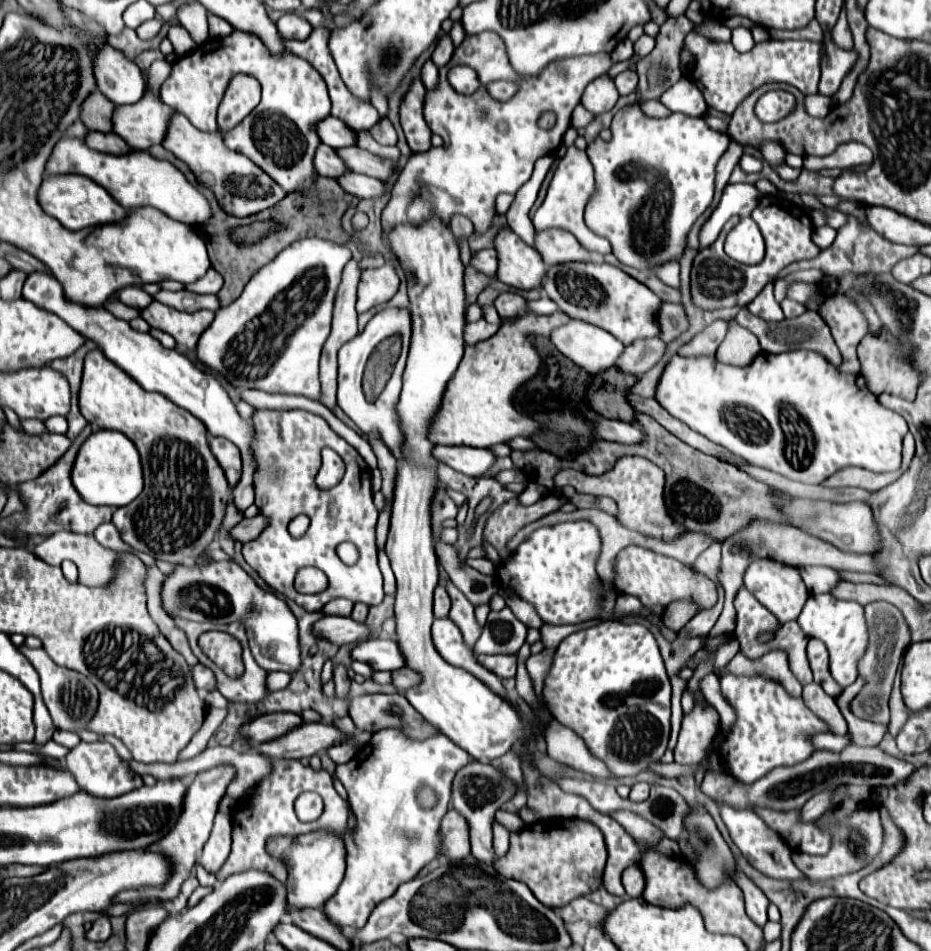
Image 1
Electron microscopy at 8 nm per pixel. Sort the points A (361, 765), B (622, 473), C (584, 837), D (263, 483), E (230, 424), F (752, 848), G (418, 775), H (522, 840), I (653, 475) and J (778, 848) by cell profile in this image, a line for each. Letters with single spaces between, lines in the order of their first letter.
A G
B I
C H
D
E
F J

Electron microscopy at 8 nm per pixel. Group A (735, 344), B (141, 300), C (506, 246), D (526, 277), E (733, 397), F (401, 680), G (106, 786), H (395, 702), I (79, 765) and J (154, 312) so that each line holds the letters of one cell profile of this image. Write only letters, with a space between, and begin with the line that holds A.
A
B
C D
E
F
G I
H
J

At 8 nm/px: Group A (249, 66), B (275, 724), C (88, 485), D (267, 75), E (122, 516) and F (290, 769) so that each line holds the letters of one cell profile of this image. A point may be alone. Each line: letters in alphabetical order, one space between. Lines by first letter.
A D
B
C
E
F

